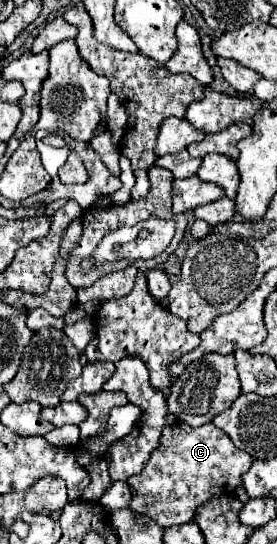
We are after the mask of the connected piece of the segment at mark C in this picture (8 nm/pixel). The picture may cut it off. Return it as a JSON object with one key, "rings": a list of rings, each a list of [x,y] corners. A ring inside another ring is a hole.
{"rings":[[[171,424],[161,432],[159,446],[151,452],[151,460],[139,476],[129,478],[129,486],[137,490],[131,510],[145,514],[163,528],[191,522],[197,508],[213,496],[235,494],[243,484],[243,474],[253,466],[253,456],[235,448],[235,444],[215,424],[191,428],[187,424]]]}

